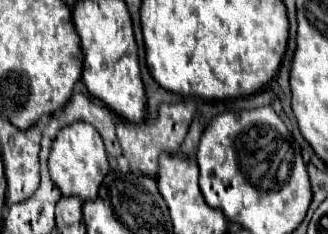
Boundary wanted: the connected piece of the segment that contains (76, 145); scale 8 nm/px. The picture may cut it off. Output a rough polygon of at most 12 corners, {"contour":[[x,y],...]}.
{"contour":[[63,127],[47,167],[63,195],[95,197],[109,173],[101,135]]}

